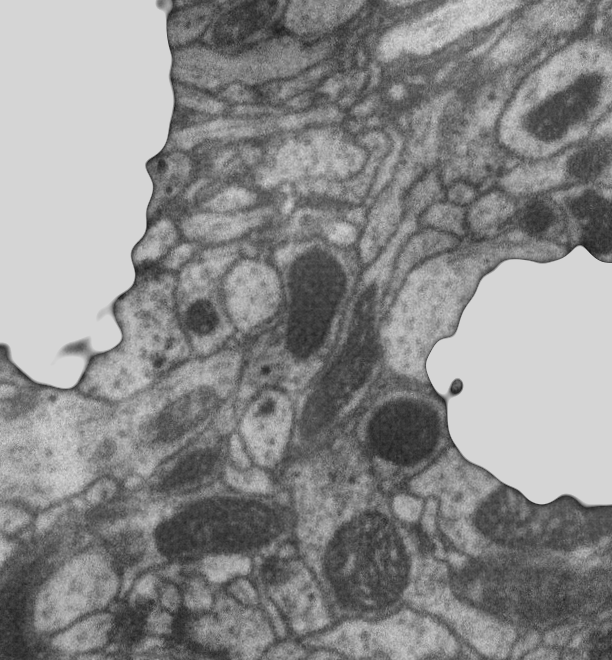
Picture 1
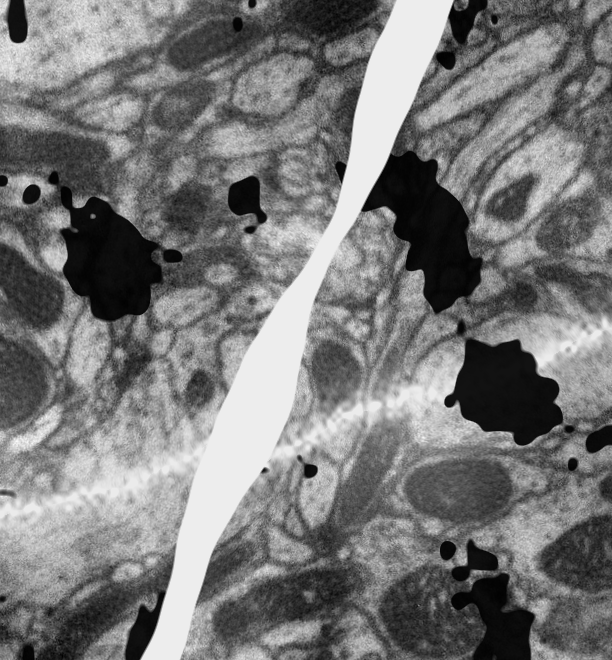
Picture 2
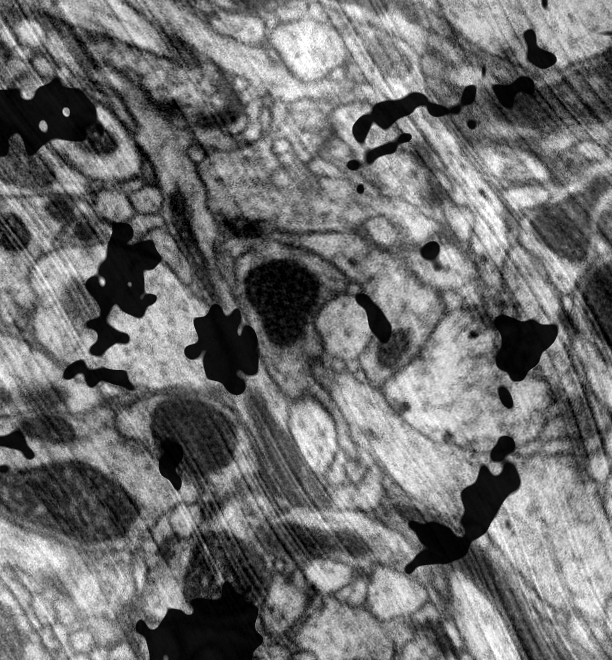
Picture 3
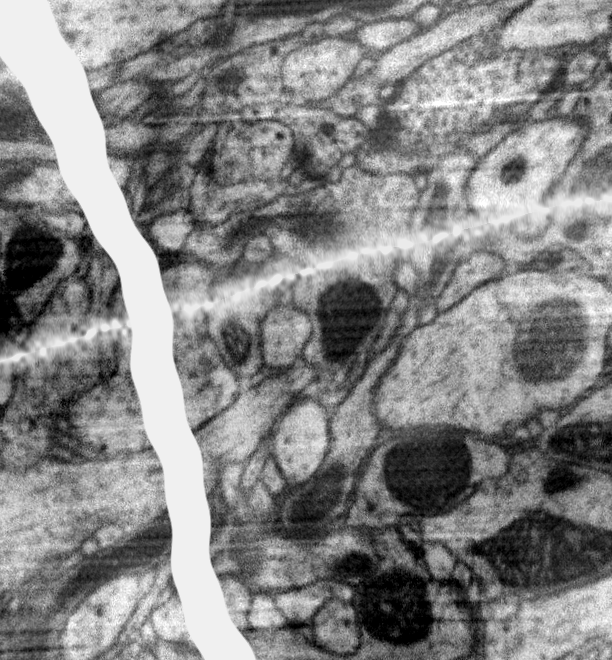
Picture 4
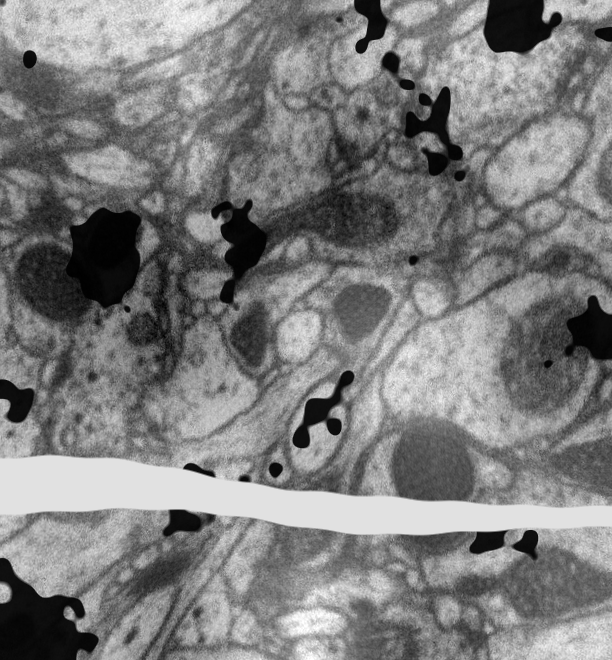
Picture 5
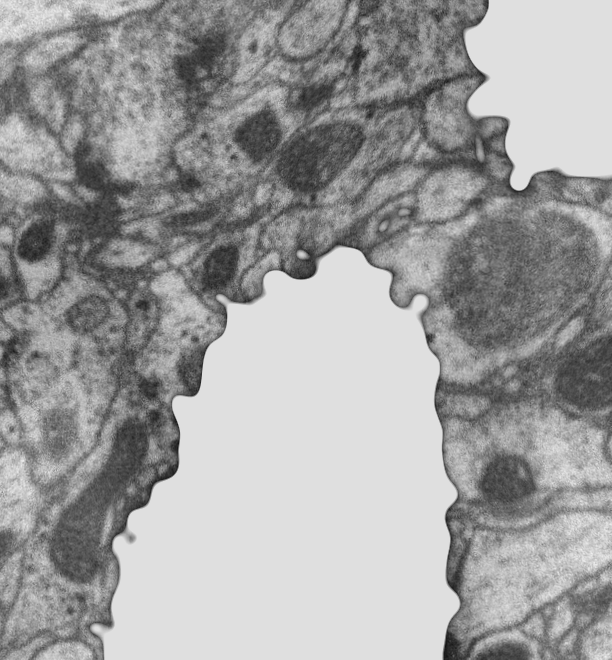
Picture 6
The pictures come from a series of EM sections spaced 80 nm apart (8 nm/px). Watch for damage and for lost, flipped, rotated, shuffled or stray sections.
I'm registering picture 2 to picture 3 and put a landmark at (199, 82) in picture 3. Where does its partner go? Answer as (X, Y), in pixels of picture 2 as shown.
(429, 136)

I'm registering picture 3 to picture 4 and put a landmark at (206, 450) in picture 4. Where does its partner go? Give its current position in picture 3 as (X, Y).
(404, 449)

